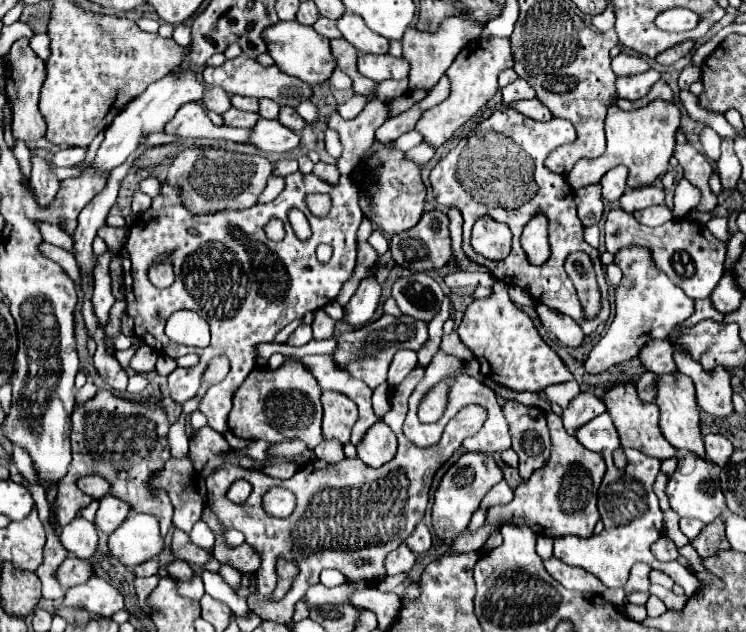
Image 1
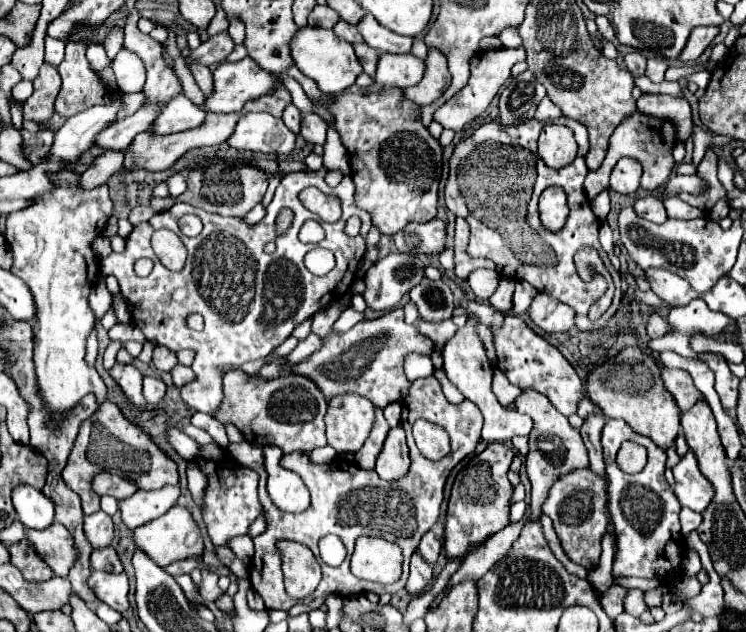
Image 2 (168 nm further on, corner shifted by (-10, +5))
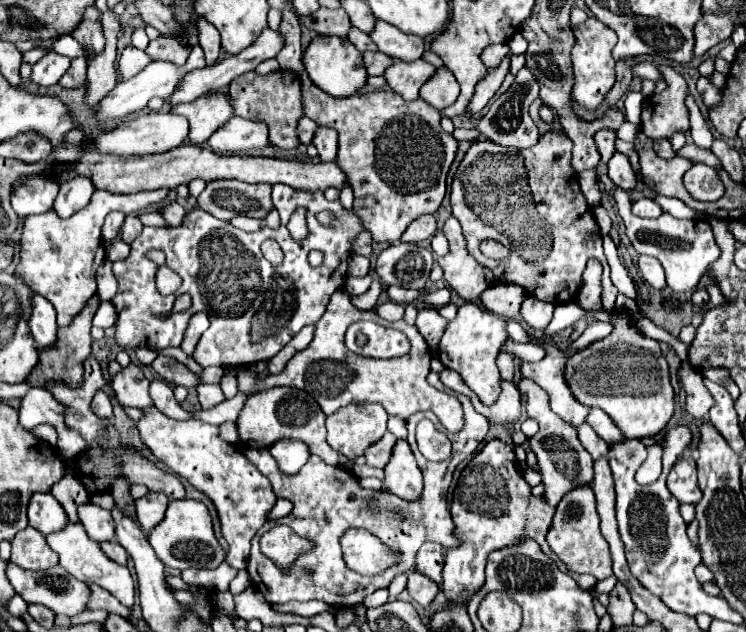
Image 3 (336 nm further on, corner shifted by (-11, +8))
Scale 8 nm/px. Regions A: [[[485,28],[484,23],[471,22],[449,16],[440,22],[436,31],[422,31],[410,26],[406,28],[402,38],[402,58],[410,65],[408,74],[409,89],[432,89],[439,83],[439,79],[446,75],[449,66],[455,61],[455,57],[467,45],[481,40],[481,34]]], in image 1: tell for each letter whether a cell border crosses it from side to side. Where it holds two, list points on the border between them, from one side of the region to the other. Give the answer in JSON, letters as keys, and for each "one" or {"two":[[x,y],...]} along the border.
{"A":"one"}

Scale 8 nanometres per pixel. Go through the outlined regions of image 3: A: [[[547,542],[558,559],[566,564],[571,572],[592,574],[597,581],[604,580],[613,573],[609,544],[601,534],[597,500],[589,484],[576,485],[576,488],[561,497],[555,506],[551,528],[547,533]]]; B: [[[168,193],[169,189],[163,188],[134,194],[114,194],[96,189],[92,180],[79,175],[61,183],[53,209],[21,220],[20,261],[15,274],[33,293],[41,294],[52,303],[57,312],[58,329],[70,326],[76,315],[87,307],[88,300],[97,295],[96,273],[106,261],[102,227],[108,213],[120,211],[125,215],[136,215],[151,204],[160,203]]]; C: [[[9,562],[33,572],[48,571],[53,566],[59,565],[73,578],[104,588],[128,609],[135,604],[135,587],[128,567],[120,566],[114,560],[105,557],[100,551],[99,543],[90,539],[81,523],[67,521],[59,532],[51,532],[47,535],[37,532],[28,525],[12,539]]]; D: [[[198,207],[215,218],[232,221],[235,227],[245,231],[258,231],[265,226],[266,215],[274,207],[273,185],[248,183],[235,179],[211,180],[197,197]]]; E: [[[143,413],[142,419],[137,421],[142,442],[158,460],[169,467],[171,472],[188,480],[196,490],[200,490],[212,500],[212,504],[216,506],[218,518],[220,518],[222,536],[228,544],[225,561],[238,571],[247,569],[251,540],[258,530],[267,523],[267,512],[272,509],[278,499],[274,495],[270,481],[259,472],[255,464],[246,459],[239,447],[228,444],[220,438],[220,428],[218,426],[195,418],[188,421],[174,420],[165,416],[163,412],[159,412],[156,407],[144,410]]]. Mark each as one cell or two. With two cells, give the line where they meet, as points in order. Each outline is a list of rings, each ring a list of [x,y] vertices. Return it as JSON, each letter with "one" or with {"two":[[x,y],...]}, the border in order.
{"A":"one","B":{"two":[[96,189],[86,205],[67,217],[62,217],[52,209]]},"C":{"two":[[45,535],[45,541],[56,555],[59,564]]},"D":{"two":[[263,219],[239,214],[231,220]]},"E":"one"}

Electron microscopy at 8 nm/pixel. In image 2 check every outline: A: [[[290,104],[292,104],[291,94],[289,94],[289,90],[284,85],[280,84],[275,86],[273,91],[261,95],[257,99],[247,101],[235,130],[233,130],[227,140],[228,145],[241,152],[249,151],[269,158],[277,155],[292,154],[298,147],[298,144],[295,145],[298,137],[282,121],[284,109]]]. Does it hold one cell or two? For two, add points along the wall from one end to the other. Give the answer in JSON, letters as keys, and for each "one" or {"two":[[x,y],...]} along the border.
{"A":{"two":[[242,113],[246,111],[263,111],[281,118]]}}

